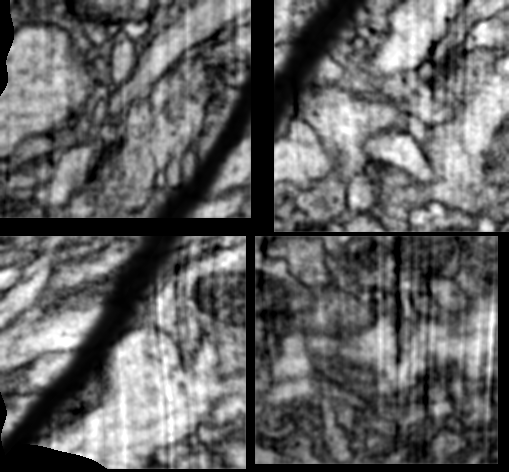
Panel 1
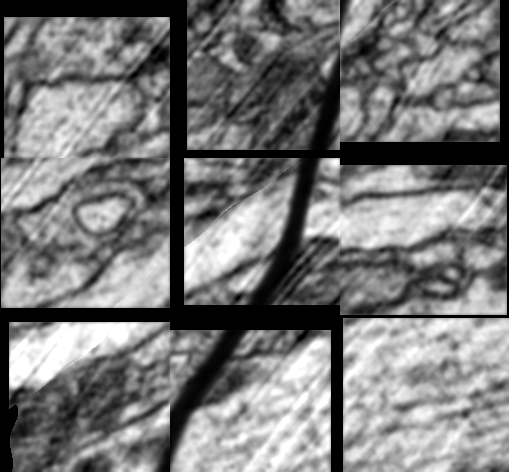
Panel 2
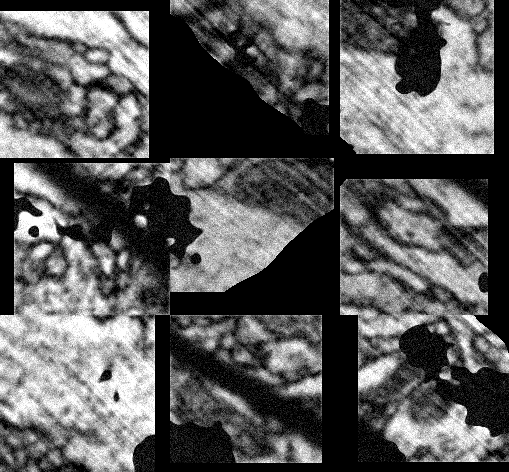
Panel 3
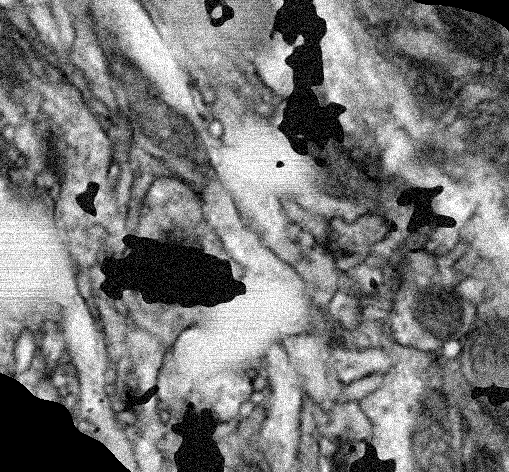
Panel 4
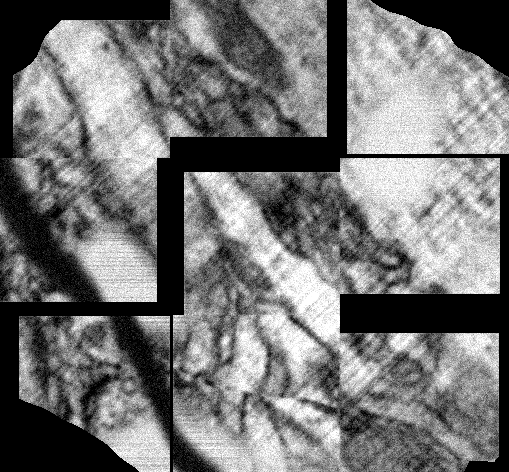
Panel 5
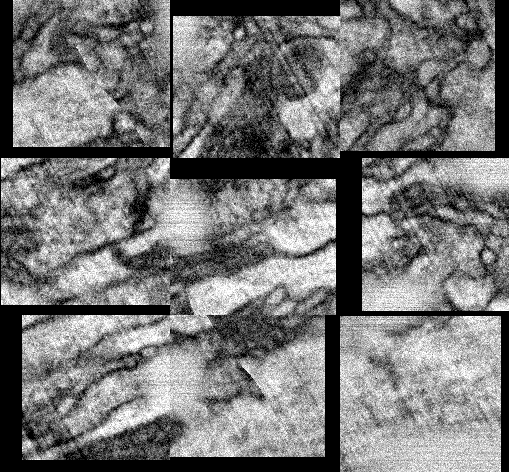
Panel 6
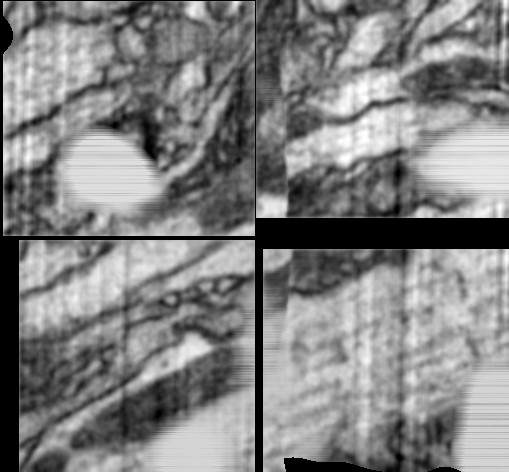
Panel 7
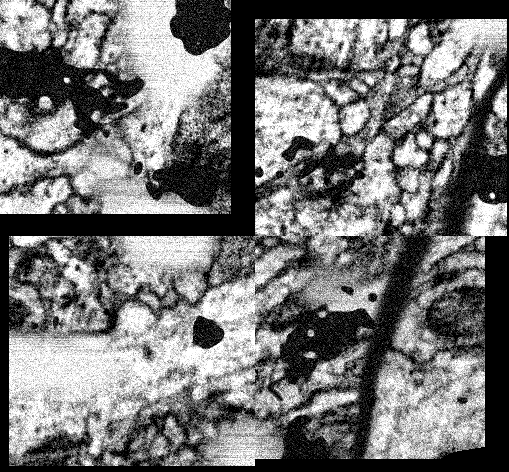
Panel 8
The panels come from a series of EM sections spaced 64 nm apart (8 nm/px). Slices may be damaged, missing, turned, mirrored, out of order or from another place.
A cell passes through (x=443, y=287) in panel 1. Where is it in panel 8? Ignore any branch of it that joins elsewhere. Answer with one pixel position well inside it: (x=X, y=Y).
(x=190, y=285)

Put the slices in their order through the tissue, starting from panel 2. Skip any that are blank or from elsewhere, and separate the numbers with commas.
2, 5, 7, 6, 3, 8, 4, 1

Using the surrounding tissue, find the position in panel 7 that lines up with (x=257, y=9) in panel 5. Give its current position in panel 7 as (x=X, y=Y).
(x=226, y=403)

